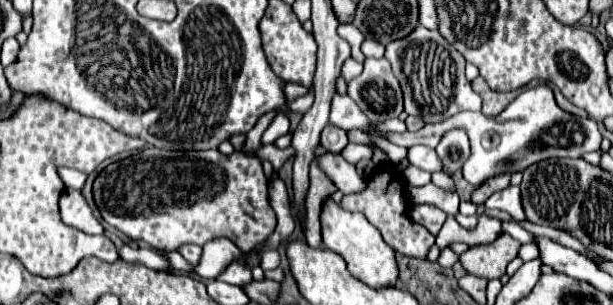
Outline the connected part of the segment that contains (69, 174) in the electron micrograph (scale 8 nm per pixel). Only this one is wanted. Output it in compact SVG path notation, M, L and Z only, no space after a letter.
M61 167L59 169L59 177L61 181L65 183L65 187L71 187L71 189L81 189L83 183L85 183L85 173L83 171L77 171L77 169L67 169L67 167Z

